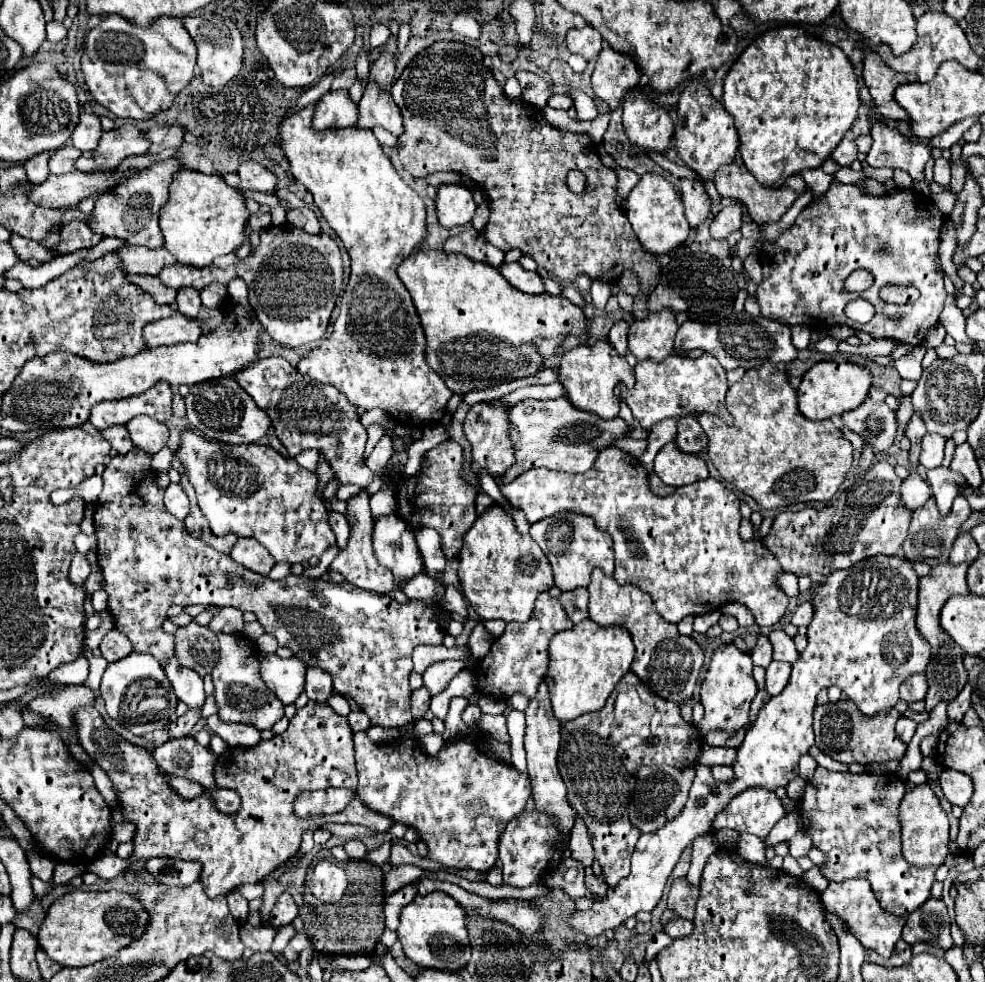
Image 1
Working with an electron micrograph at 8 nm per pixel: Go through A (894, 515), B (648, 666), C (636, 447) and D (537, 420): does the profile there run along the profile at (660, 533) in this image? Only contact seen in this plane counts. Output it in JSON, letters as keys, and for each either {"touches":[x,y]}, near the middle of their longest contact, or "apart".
{"A":{"touches":[772,554]},"B":{"touches":[649,595]},"C":{"touches":[624,451]},"D":{"touches":[556,471]}}

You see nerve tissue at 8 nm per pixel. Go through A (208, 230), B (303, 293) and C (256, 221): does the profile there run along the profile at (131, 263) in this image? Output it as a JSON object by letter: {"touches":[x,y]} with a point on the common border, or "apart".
{"A":{"touches":[170,253]},"B":{"touches":[166,267]},"C":"apart"}

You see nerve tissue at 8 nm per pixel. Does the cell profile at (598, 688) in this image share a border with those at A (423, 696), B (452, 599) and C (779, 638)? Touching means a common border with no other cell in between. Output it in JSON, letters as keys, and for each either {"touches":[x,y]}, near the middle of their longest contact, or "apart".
{"A":"apart","B":"apart","C":"apart"}

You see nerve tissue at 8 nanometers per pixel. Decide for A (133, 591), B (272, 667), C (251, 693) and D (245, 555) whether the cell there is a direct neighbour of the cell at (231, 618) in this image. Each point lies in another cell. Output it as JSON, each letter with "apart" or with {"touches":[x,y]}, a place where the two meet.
{"A":{"touches":[233,607]},"B":"apart","C":{"touches":[229,633]},"D":"apart"}

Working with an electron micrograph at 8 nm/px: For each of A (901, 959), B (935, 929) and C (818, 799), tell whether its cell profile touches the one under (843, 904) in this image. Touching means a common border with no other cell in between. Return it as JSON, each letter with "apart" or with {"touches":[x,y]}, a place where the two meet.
{"A":{"touches":[885,957]},"B":{"touches":[903,928]},"C":{"touches":[873,895]}}

